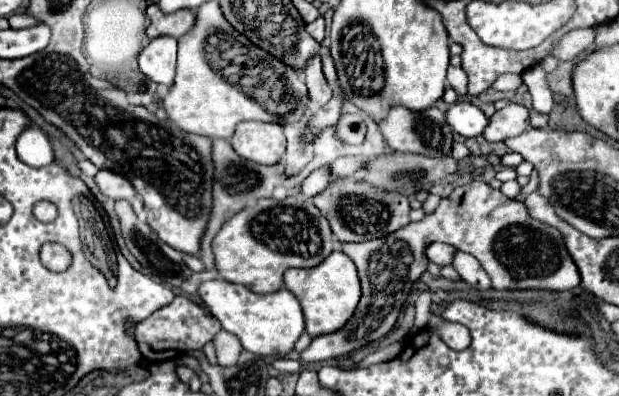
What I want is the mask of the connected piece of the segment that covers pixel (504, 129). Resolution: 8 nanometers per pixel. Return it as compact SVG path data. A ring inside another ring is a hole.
M510 103L504 109L496 111L490 119L490 125L484 129L486 141L504 141L508 137L520 135L530 127L530 113L524 105Z

